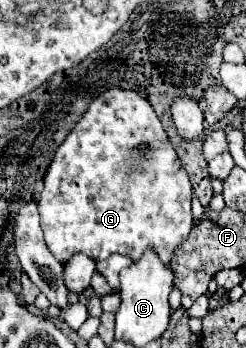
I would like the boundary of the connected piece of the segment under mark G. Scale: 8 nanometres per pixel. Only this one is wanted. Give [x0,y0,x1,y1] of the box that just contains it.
[36,88,192,264]

